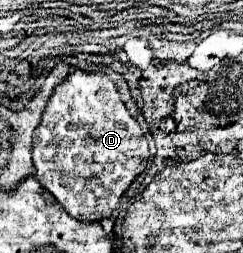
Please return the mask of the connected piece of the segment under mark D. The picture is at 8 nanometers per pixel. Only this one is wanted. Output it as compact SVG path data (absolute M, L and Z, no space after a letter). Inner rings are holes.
M74 67L62 83L58 83L44 107L40 125L34 131L32 157L36 179L50 191L56 201L78 221L100 221L110 217L122 193L146 169L148 141L140 123L128 113L116 83L106 71L82 71Z

